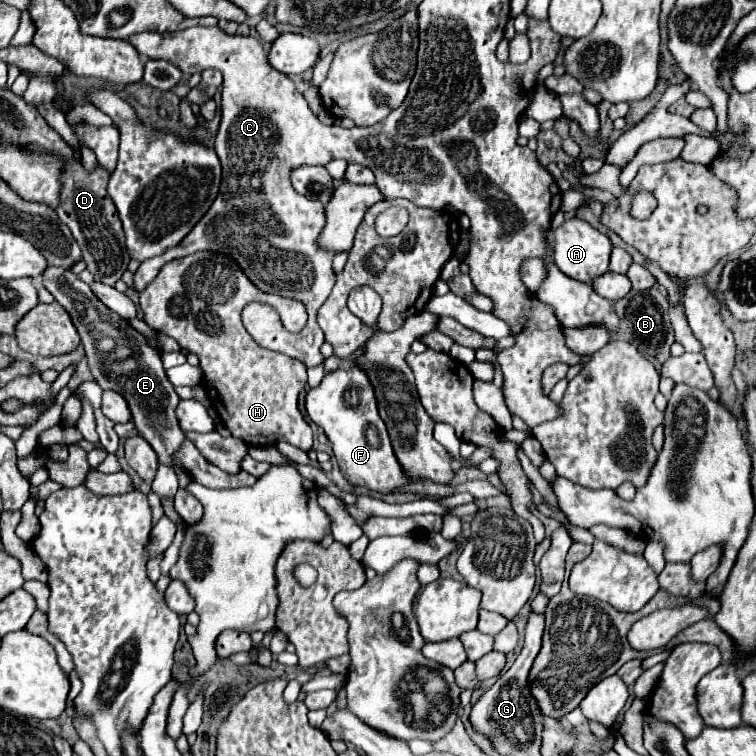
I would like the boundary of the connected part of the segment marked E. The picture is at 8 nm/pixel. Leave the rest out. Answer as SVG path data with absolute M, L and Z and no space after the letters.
M48 266L46 274L42 274L42 284L44 288L56 298L60 306L66 308L66 312L72 316L74 326L78 328L78 334L84 342L86 358L90 372L98 386L102 390L114 390L120 392L130 410L132 410L132 420L136 424L136 430L140 436L144 436L154 452L158 454L160 462L170 462L170 466L176 470L172 462L174 450L186 440L184 432L178 426L178 420L174 418L174 406L178 406L180 398L174 392L174 386L166 378L166 370L162 366L160 354L154 352L144 336L136 332L124 318L108 310L90 290L88 284L76 278L70 270L58 268L58 266Z

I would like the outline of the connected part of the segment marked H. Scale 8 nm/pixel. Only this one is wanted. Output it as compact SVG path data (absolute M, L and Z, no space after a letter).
M196 252L192 256L172 260L162 268L162 272L154 278L154 282L140 292L140 308L144 312L146 324L152 326L156 332L176 338L182 348L198 356L200 368L204 372L202 384L206 388L206 394L220 416L222 424L230 430L234 438L242 438L250 446L274 446L276 442L284 440L308 452L314 442L312 428L298 410L298 396L306 386L306 366L296 358L266 350L258 346L254 338L250 338L240 320L240 312L248 302L266 302L274 306L280 314L284 328L290 332L300 332L306 326L308 314L306 308L302 308L302 302L258 290L252 282L248 282L238 264L234 264L234 260L226 258L224 254Z

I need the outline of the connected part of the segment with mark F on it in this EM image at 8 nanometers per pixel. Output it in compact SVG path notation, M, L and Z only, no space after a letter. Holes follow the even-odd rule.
M352 366L350 370L334 370L334 372L328 372L324 376L324 380L316 386L316 388L308 388L306 392L306 412L310 416L310 420L314 424L318 424L330 444L332 444L332 450L334 450L334 456L338 460L338 466L342 470L342 474L356 486L368 486L372 490L378 490L378 492L386 492L390 494L396 486L404 486L408 482L414 482L414 480L408 480L406 474L402 474L402 466L398 464L396 456L394 456L394 450L390 446L390 438L388 438L388 432L386 432L386 426L378 414L378 404L376 404L376 398L374 398L374 388L366 376L366 372L360 368L360 366ZM354 386L354 390L358 390L358 402L354 402L354 408L348 406L344 402L344 392Z

